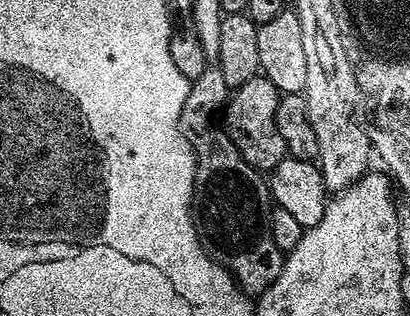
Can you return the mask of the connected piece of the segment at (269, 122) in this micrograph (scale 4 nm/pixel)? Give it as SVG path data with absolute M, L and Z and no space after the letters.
M260 73L245 81L245 85L236 87L230 92L225 110L221 115L221 122L227 129L227 136L231 138L243 160L256 172L269 173L287 155L287 146L275 120L275 110L280 98L280 91Z

